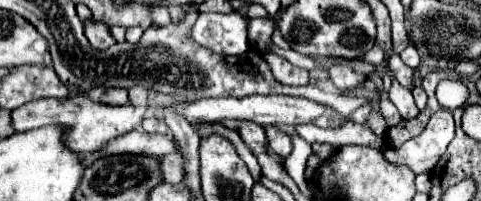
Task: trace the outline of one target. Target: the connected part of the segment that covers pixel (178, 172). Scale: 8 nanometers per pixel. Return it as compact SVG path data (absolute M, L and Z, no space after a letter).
M168 154L162 158L162 174L168 184L182 184L186 180L186 158L182 154Z

